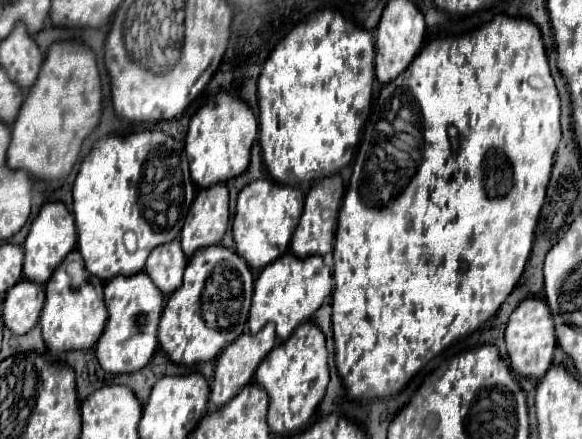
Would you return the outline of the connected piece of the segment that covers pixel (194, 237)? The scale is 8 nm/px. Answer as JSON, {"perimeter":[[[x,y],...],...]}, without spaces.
{"perimeter":[[[224,184],[202,190],[196,196],[182,230],[182,250],[188,258],[200,248],[222,242],[230,220],[228,202],[228,188]]]}

